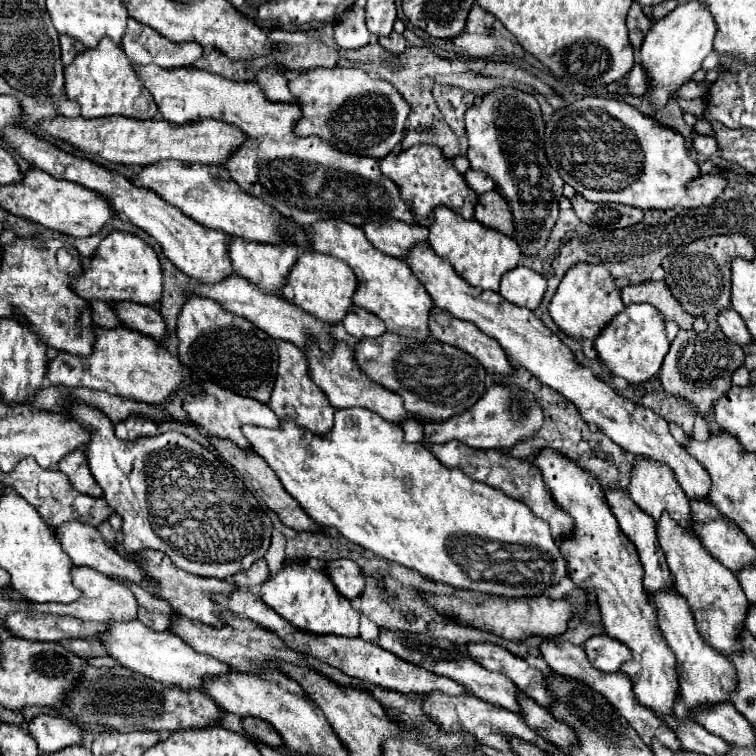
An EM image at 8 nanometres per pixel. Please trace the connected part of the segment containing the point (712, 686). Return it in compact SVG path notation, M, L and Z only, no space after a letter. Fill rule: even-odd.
M656 592L656 596L652 596L650 602L656 606L658 626L664 634L668 646L676 654L680 692L678 692L678 700L674 704L674 714L680 716L682 720L686 720L686 718L690 718L690 716L686 716L688 708L726 702L730 698L730 692L736 688L736 670L732 668L730 660L724 654L714 652L714 648L708 642L704 642L704 638L700 636L700 632L696 628L694 614L688 606L688 600L680 592Z

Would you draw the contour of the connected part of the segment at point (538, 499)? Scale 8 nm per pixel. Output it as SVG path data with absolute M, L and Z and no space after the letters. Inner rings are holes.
M456 440L452 442L446 442L446 444L428 444L428 450L446 466L446 468L458 468L462 470L466 476L478 480L478 482L484 482L484 484L490 484L498 490L502 490L506 496L510 498L516 498L516 500L522 500L528 508L532 508L534 516L546 520L550 524L550 530L552 530L552 536L556 542L562 542L564 538L572 536L574 532L574 520L572 516L568 516L558 504L552 504L552 494L548 492L544 480L542 480L542 472L526 462L526 460L520 460L520 458L514 458L506 452L500 452L500 450L476 450L476 448L468 448Z

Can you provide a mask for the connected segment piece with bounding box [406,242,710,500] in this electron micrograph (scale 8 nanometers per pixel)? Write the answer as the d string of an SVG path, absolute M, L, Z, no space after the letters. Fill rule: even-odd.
M426 242L414 248L406 262L412 268L414 276L424 284L424 288L428 290L430 298L434 300L438 308L448 310L460 320L468 320L476 324L486 336L496 338L512 364L520 364L530 374L534 374L542 384L566 396L580 410L580 416L588 424L594 424L600 432L612 438L622 450L640 458L652 458L652 460L668 464L674 470L676 480L688 498L702 500L708 496L710 492L708 472L696 458L692 458L684 450L684 446L680 446L672 438L668 430L668 422L662 416L656 416L652 410L646 410L644 406L620 396L612 386L596 378L590 368L582 368L576 362L572 350L566 344L562 344L560 338L554 332L550 332L536 318L532 310L510 304L498 292L488 292L488 290L468 286L466 280L454 272L448 260L442 260L440 256L436 256Z

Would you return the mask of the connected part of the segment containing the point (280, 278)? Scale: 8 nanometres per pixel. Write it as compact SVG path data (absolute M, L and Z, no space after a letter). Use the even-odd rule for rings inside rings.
M232 236L228 240L228 254L236 274L248 278L256 286L260 286L264 292L280 294L280 288L284 286L286 276L298 258L298 248L288 238L282 238L280 244L260 244L254 240L240 240L240 236Z

